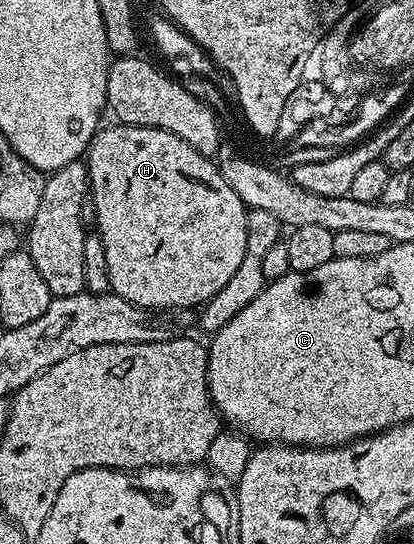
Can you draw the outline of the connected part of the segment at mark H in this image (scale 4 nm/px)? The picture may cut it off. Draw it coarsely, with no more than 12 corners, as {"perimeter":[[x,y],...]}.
{"perimeter":[[152,126],[85,161],[110,293],[202,307],[245,260],[218,165]]}

